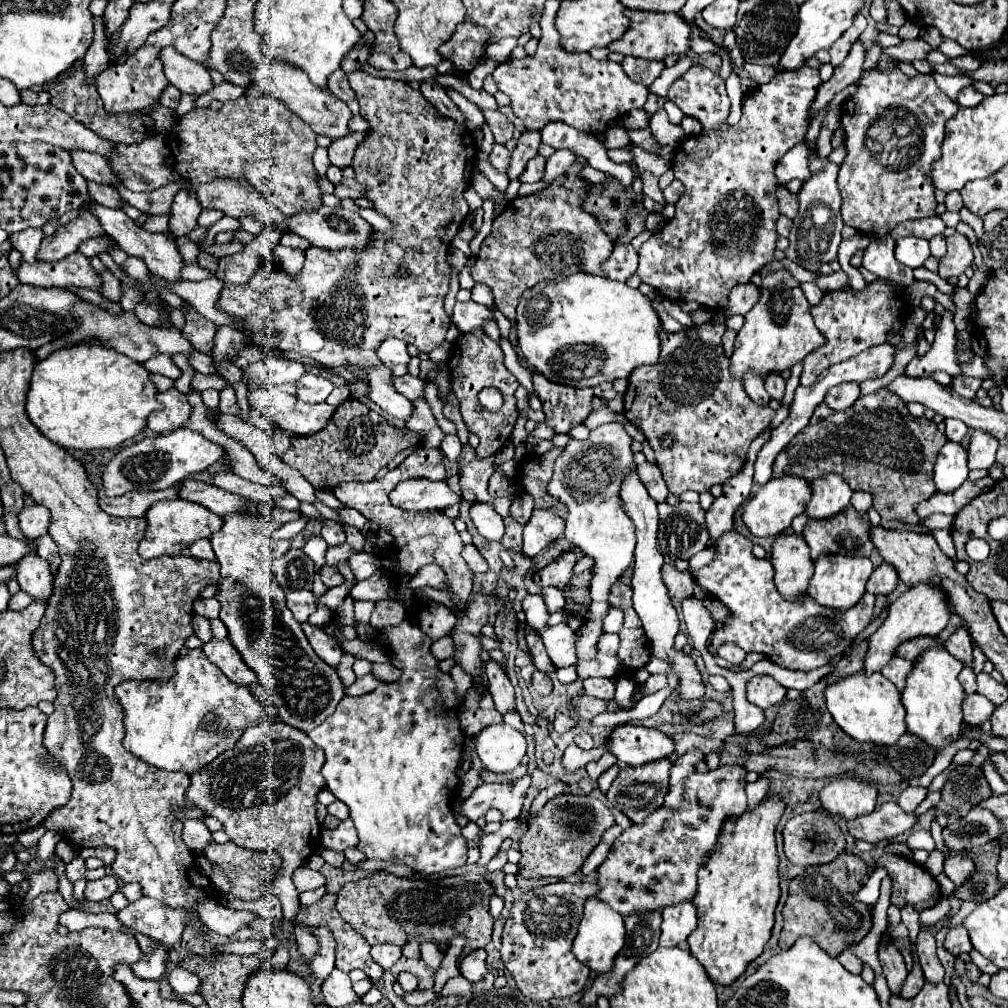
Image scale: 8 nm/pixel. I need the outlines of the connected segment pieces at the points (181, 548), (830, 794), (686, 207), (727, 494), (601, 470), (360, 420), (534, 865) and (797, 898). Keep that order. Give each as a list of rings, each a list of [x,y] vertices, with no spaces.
[[[172,499],[172,501],[158,501],[146,511],[146,533],[144,539],[140,541],[138,553],[142,559],[154,559],[162,555],[180,555],[184,553],[194,541],[198,539],[210,539],[216,531],[222,527],[222,519],[208,511],[206,507],[192,503],[192,501],[182,501],[182,499]]]
[[[850,777],[834,779],[820,789],[820,803],[830,815],[844,817],[846,821],[856,815],[868,815],[876,807],[876,785],[856,781]]]
[[[692,65],[678,81],[668,89],[668,101],[678,105],[686,117],[694,117],[702,123],[698,137],[686,139],[672,163],[676,179],[682,181],[684,193],[675,204],[675,215],[662,231],[654,233],[640,247],[638,277],[642,283],[652,285],[660,295],[672,301],[698,301],[700,305],[720,311],[728,301],[728,291],[740,283],[748,283],[750,277],[774,259],[776,249],[776,175],[774,167],[786,151],[800,143],[810,125],[808,111],[822,79],[818,69],[804,67],[804,71],[780,71],[770,83],[760,85],[754,93],[742,99],[742,119],[736,127],[726,125],[730,111],[730,99],[724,89],[724,81],[704,65]]]
[[[766,431],[764,435],[756,437],[752,441],[752,447],[748,449],[748,459],[744,463],[744,467],[724,483],[724,493],[712,503],[712,507],[706,513],[706,523],[708,523],[708,531],[710,537],[716,541],[724,531],[732,529],[732,517],[736,513],[736,509],[746,501],[746,497],[752,491],[752,475],[754,475],[754,461],[758,451],[762,449],[762,445],[766,443],[766,439],[770,437],[772,431]]]
[[[606,423],[590,431],[586,441],[570,441],[554,461],[554,473],[548,481],[548,495],[560,501],[568,509],[566,537],[580,547],[586,555],[596,559],[594,575],[590,581],[592,619],[584,623],[576,635],[578,659],[592,659],[596,655],[596,641],[602,635],[602,617],[608,611],[608,591],[626,567],[634,561],[634,523],[624,513],[620,499],[620,485],[634,467],[634,453],[630,449],[632,439],[620,423]]]
[[[354,397],[346,399],[332,415],[328,425],[312,435],[312,437],[292,437],[290,447],[280,459],[302,473],[306,481],[312,483],[314,489],[332,491],[338,483],[344,481],[372,481],[374,475],[390,463],[402,449],[418,447],[420,435],[418,433],[404,433],[392,423],[388,423],[386,417],[372,411],[362,401],[356,401]]]
[[[562,793],[550,799],[544,809],[526,821],[526,831],[520,837],[518,875],[524,879],[540,877],[570,877],[574,875],[588,853],[598,845],[602,833],[614,825],[612,811],[592,795]]]
[[[846,851],[826,865],[806,867],[804,873],[794,877],[788,885],[788,901],[782,911],[784,929],[780,933],[780,947],[788,949],[800,935],[810,935],[830,957],[838,957],[848,945],[860,943],[872,929],[870,907],[852,897],[858,893],[864,879],[866,863]]]

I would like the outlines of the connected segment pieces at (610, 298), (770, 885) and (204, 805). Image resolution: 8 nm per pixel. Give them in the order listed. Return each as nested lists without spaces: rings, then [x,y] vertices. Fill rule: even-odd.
[[[576,273],[560,281],[542,281],[526,289],[516,305],[518,347],[526,363],[546,379],[568,387],[594,387],[604,381],[626,379],[634,367],[652,365],[660,355],[660,321],[650,299],[626,283],[592,273]]]
[[[780,797],[764,799],[756,811],[744,813],[736,823],[724,823],[720,839],[714,851],[708,855],[704,867],[698,875],[698,891],[692,903],[696,903],[698,913],[698,929],[686,939],[690,945],[690,955],[700,961],[708,979],[718,985],[732,985],[752,963],[758,959],[770,939],[774,927],[774,909],[780,897],[780,877],[778,877],[778,853],[776,853],[776,839],[774,827],[784,813],[784,801]]]
[[[262,723],[244,731],[236,747],[218,755],[212,763],[190,775],[190,787],[186,789],[186,799],[196,807],[204,809],[206,815],[222,821],[224,831],[230,841],[250,851],[274,851],[282,857],[278,873],[272,877],[266,895],[276,895],[282,903],[284,921],[294,921],[300,901],[298,891],[292,883],[292,873],[300,867],[318,847],[320,847],[320,823],[316,819],[316,795],[324,789],[322,769],[324,751],[312,743],[312,739],[284,723]]]

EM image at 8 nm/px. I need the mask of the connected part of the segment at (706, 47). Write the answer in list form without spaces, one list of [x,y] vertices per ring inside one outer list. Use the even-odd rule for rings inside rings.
[[[687,22],[691,28],[691,45],[690,48],[693,52],[697,54],[709,53],[709,51],[721,50],[720,45],[717,45],[710,40],[703,39],[700,35],[699,29],[695,24]]]

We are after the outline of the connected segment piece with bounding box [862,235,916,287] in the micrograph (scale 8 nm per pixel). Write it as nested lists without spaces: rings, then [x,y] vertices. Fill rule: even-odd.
[[[890,235],[882,237],[872,237],[870,245],[864,251],[862,257],[862,267],[868,269],[870,273],[878,275],[880,279],[890,279],[896,281],[900,287],[912,285],[916,279],[912,275],[912,269],[900,265],[894,255],[894,239]]]

